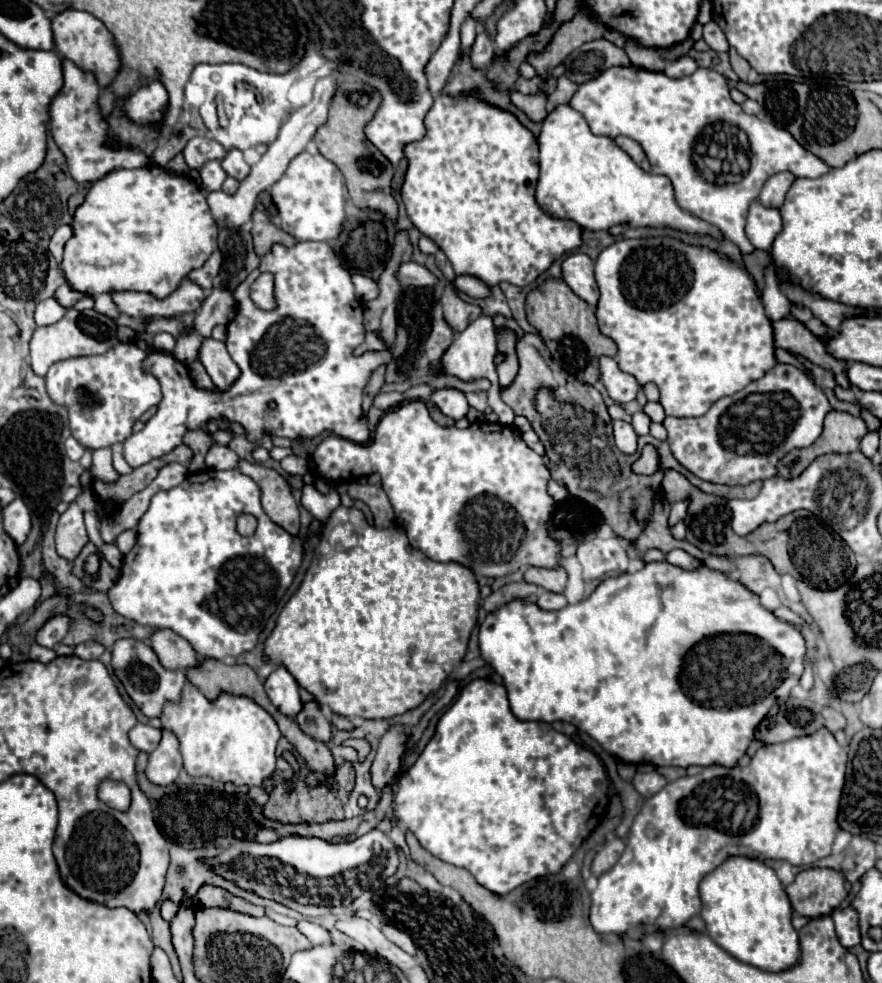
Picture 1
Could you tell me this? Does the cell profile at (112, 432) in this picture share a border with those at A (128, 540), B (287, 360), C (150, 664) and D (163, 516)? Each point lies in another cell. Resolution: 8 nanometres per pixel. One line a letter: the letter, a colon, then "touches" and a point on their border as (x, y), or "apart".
A: apart
B: touches (155, 379)
C: apart
D: apart

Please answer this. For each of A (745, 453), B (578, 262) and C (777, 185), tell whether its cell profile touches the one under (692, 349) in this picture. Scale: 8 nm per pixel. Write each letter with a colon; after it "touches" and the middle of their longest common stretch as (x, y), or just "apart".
A: touches (721, 397)
B: touches (597, 285)
C: apart

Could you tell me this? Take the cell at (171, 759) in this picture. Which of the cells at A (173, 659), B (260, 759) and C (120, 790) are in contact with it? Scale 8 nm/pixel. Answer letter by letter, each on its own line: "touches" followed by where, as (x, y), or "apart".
A: apart
B: touches (178, 744)
C: apart

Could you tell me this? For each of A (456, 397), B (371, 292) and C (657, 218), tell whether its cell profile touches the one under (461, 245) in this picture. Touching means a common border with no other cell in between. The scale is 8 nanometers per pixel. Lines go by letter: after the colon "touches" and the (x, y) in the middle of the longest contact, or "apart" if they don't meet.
A: apart
B: apart
C: touches (537, 201)

